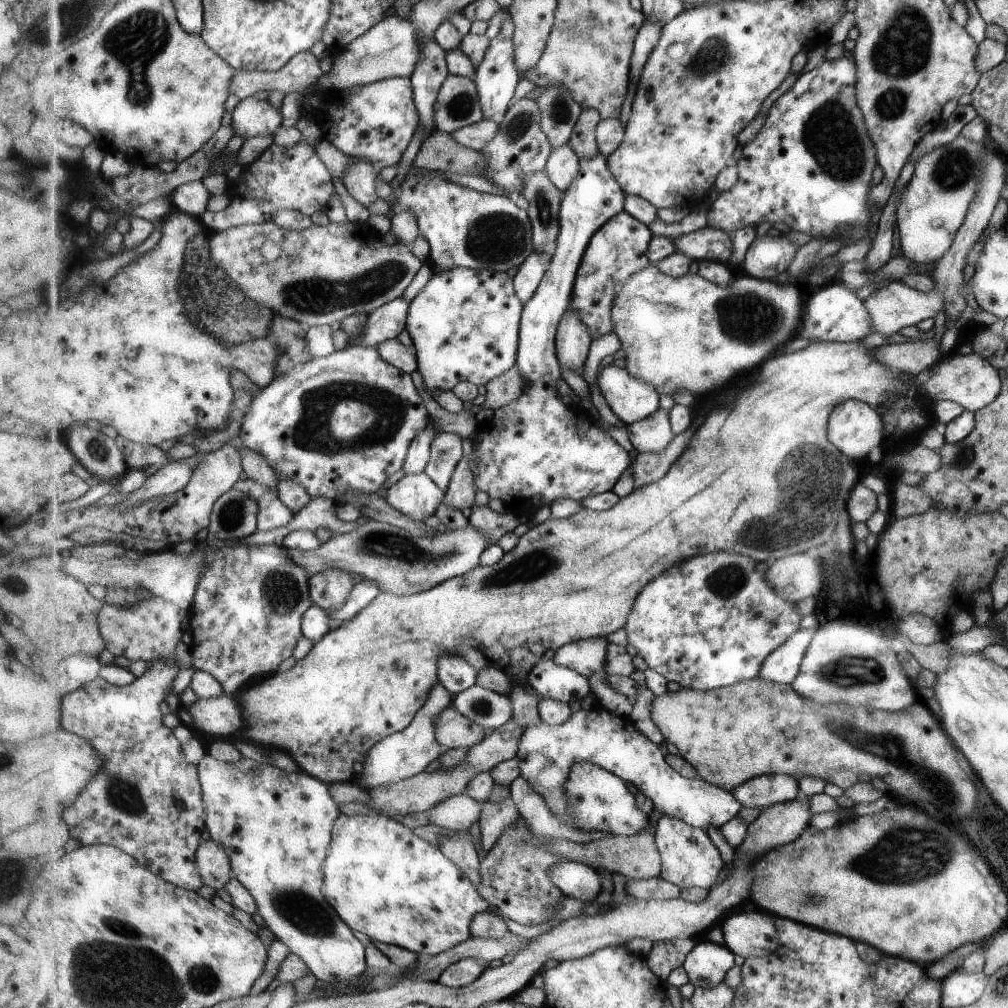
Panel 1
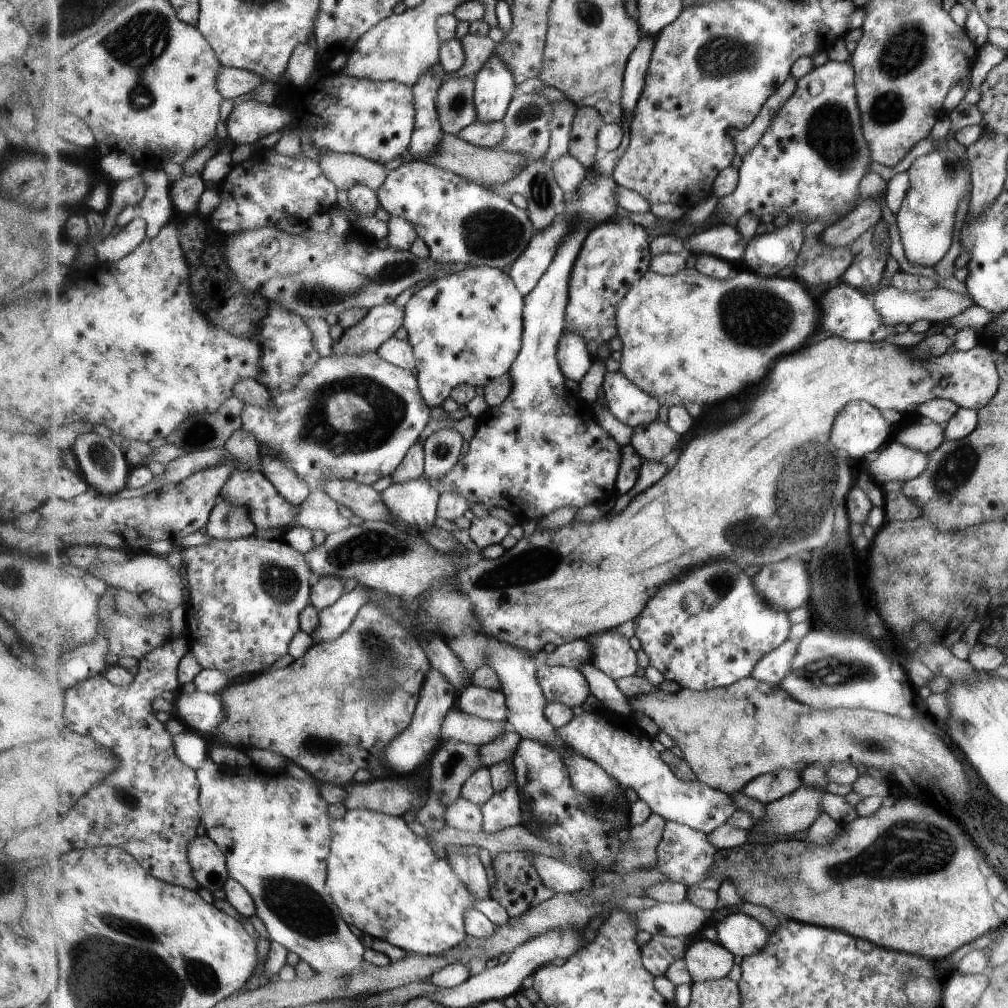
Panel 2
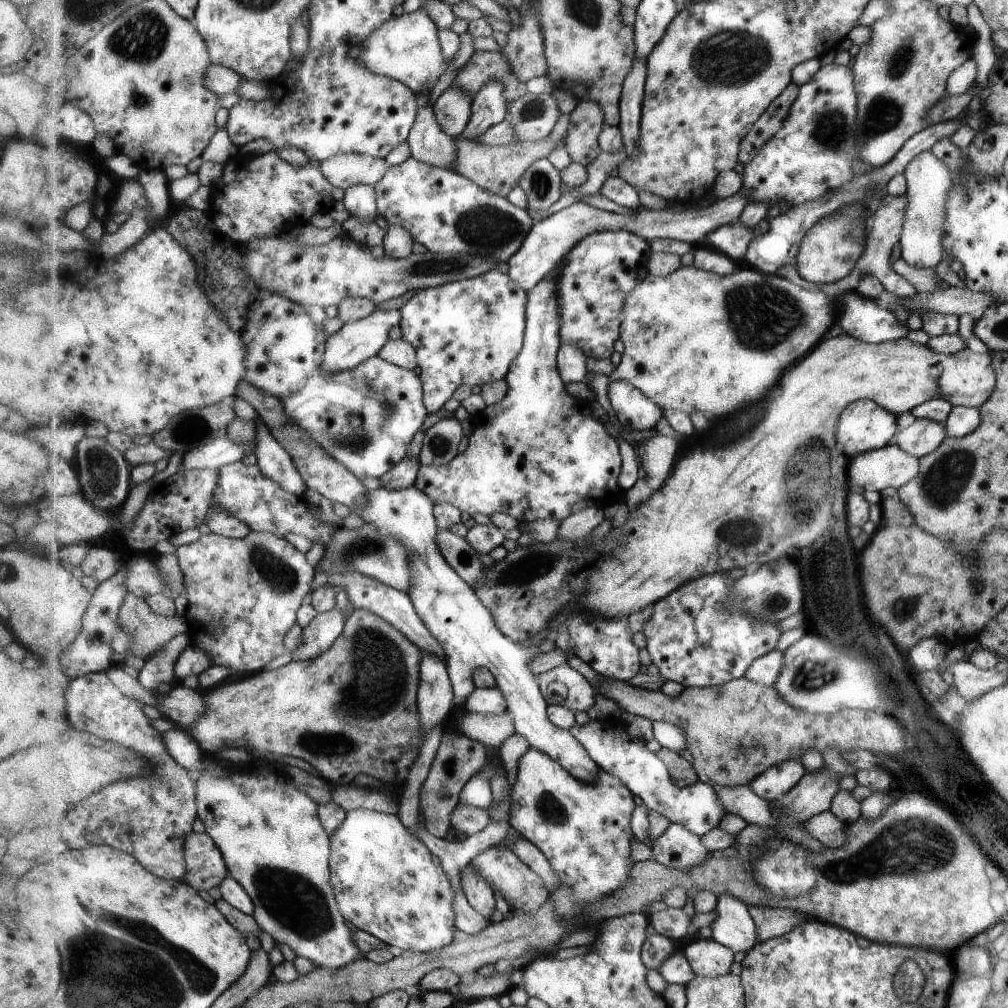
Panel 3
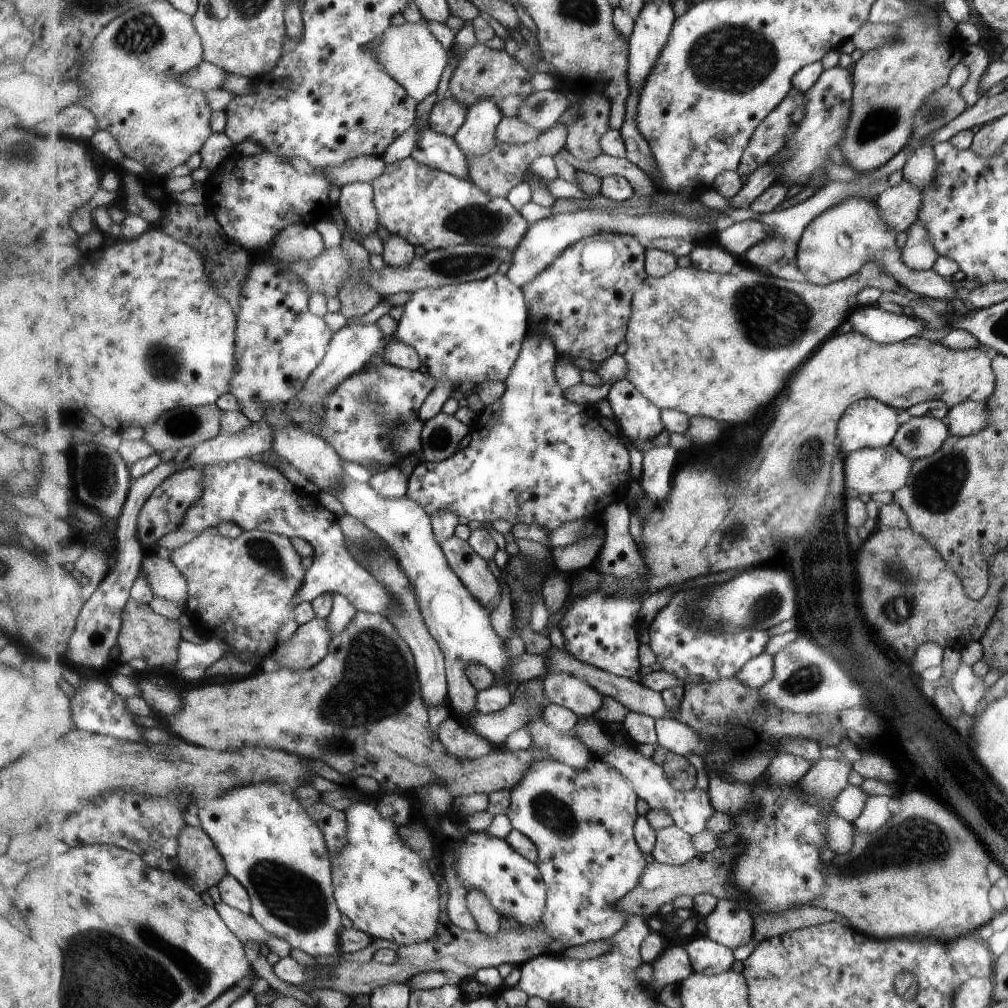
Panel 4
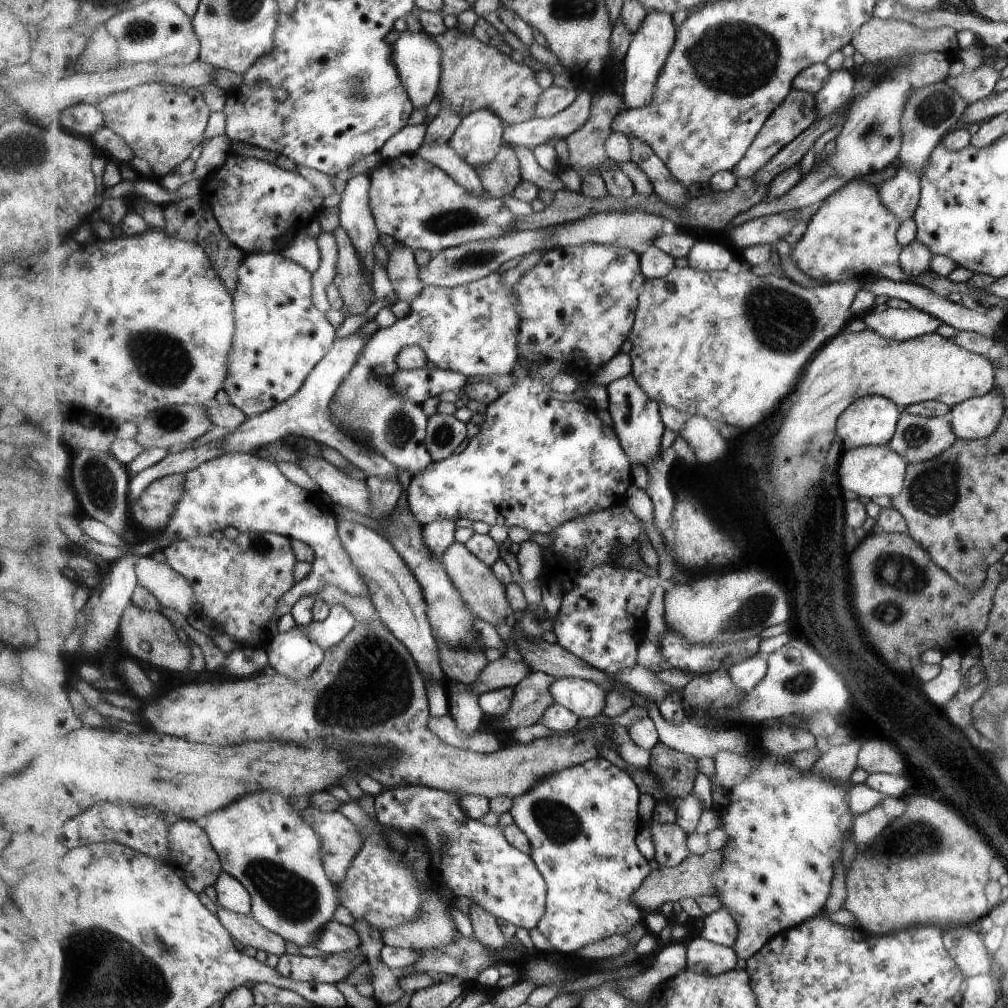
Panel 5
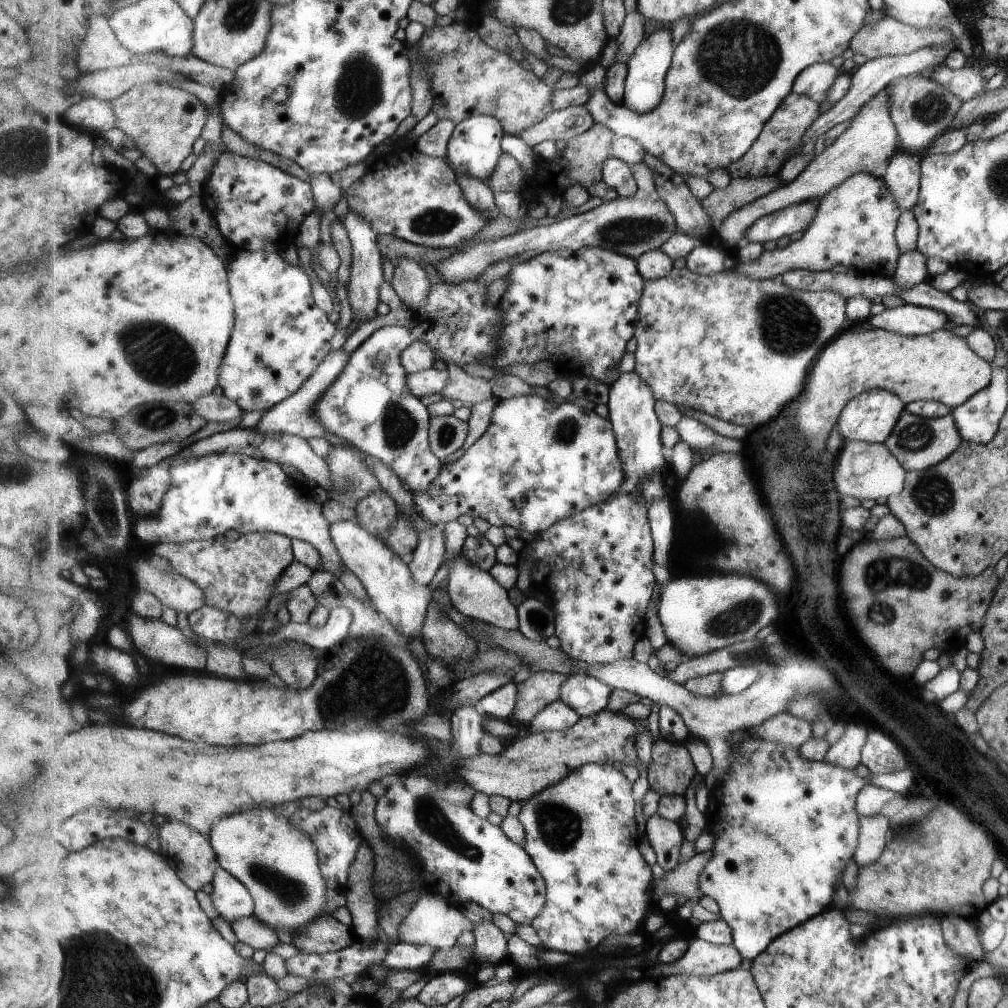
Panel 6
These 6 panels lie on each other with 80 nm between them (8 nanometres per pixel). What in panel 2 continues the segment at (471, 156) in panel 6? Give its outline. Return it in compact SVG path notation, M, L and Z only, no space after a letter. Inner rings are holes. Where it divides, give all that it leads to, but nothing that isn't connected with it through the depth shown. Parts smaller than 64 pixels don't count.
M498 48L474 78L477 118L475 123L495 123L508 114L514 99L516 80L509 65L498 54Z

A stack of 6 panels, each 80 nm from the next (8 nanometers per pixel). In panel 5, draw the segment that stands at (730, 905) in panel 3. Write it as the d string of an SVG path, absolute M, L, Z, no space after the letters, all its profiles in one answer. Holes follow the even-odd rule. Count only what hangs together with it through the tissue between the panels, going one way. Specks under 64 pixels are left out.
M724 906L721 910L711 912L703 918L699 937L720 945L733 947L739 933L738 919Z

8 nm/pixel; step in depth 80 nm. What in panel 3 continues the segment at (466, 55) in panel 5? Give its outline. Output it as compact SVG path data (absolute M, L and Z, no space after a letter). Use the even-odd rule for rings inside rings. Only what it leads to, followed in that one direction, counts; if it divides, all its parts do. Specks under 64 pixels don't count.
M501 51L473 52L454 78L453 84L474 96L492 81L504 85L509 104L528 92L526 82L515 72L511 61Z

